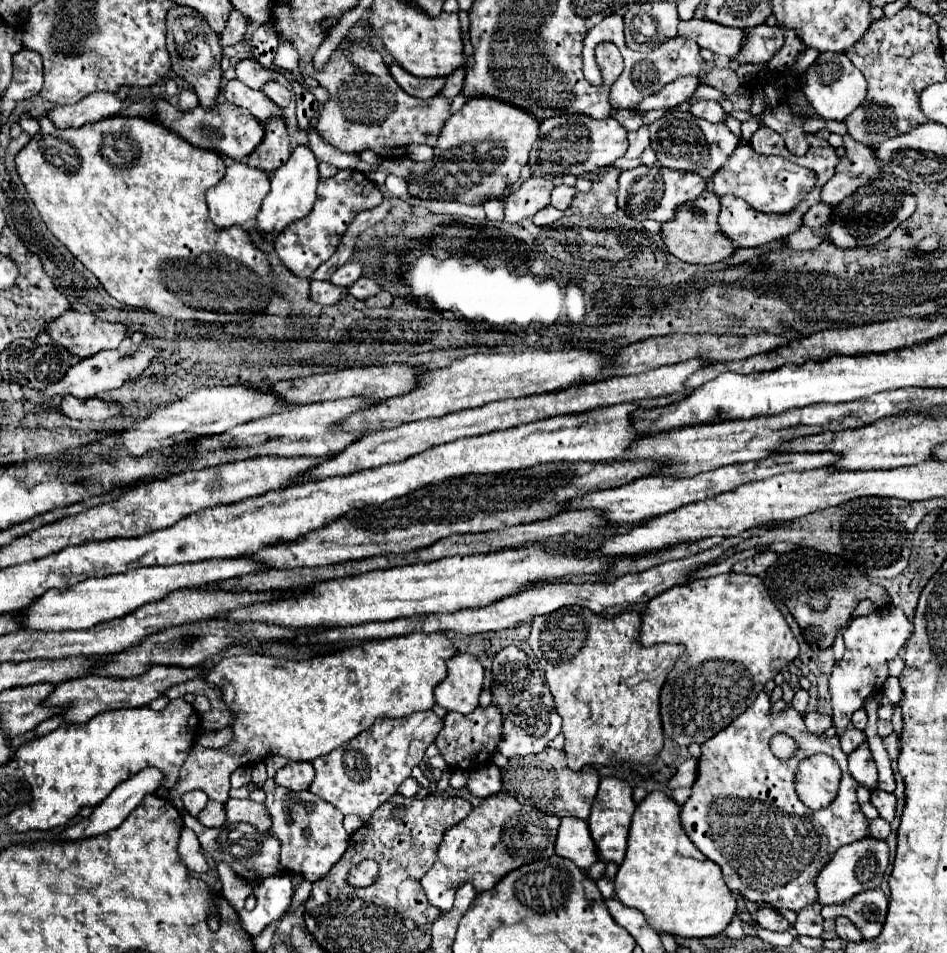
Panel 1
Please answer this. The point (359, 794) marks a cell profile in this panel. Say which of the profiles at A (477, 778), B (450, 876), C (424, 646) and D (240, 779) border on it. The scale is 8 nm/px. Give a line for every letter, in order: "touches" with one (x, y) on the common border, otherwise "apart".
A: apart
B: apart
C: touches (368, 728)
D: apart

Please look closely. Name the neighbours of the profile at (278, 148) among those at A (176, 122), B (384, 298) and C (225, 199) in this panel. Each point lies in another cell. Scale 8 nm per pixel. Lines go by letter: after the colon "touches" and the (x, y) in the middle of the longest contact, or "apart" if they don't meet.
A: touches (258, 144)
B: apart
C: touches (256, 168)

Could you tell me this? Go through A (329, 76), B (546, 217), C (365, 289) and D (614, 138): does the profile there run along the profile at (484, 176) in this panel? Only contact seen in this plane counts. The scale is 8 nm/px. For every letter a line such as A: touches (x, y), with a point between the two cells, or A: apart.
A: touches (440, 129)
B: apart
C: apart
D: touches (533, 143)

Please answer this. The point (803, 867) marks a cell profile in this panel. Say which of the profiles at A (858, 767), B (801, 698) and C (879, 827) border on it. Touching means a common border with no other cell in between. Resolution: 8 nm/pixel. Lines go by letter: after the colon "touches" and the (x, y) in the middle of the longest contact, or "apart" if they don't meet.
A: touches (850, 772)
B: touches (796, 709)
C: touches (867, 828)

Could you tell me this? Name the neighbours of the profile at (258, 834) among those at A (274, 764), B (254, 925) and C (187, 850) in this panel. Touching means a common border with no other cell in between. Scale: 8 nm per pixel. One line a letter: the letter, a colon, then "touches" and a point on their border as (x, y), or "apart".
A: apart
B: touches (266, 877)
C: touches (201, 849)

